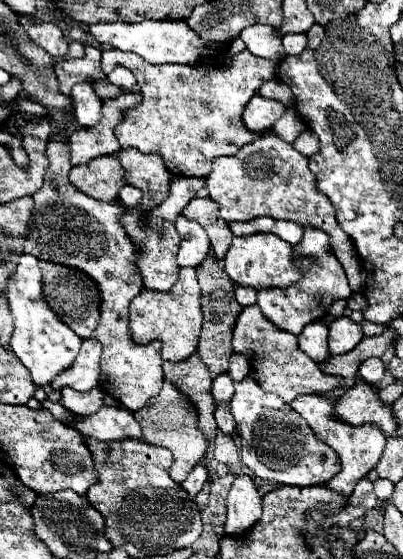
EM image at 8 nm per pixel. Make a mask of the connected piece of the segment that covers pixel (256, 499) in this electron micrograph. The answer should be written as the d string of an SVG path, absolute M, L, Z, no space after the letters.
M241 474L235 478L227 496L227 522L225 534L241 536L261 518L261 494L251 476Z

